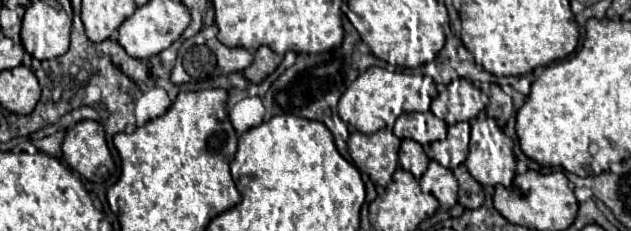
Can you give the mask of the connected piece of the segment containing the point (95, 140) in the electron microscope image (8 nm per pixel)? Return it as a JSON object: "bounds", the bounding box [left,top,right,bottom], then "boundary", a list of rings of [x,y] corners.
{"bounds":[62,121,114,181],"boundary":[[[80,121],[66,131],[62,143],[64,161],[72,171],[78,171],[90,181],[102,179],[98,169],[104,165],[110,173],[114,171],[114,161],[106,145],[104,129],[96,121]]]}

